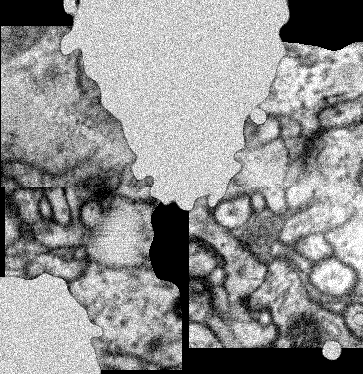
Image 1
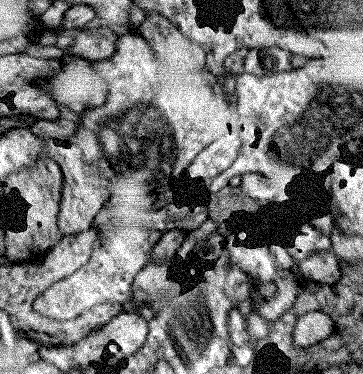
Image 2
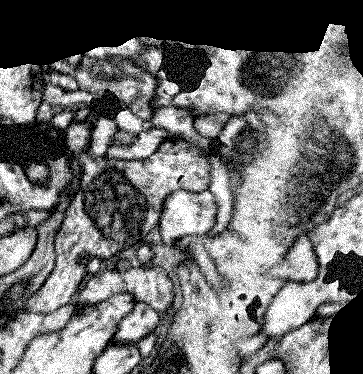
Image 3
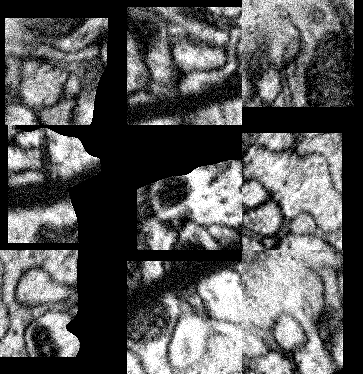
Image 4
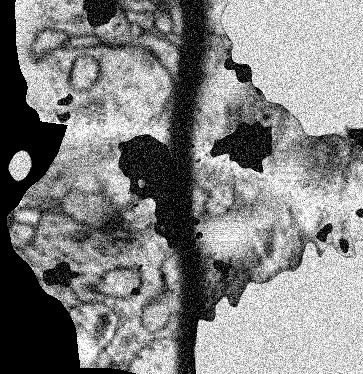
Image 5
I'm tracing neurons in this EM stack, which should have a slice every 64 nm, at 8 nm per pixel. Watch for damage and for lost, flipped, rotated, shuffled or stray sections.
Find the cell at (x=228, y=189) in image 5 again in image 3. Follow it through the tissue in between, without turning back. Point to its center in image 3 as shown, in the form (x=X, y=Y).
(x=146, y=256)

